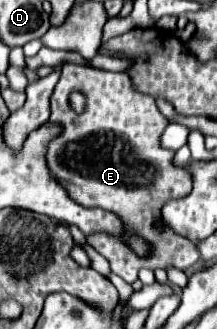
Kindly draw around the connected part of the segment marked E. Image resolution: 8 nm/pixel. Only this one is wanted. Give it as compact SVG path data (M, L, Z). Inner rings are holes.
M64 64L60 82L56 84L54 94L52 94L50 120L64 124L64 132L48 144L46 160L48 160L48 168L62 182L62 186L68 190L68 194L86 208L104 208L104 210L116 212L124 220L124 226L130 232L138 232L142 238L146 238L152 244L152 256L138 258L118 238L102 234L102 232L90 234L88 244L110 262L110 268L114 274L118 274L128 284L132 284L138 278L138 272L142 268L168 270L174 266L184 272L186 268L190 268L192 264L198 262L200 256L198 256L196 246L192 242L188 242L188 238L180 238L180 234L172 234L172 230L166 228L166 222L162 220L162 214L160 214L164 202L172 200L172 198L184 198L192 192L192 174L188 174L188 166L174 164L174 150L160 146L160 136L162 136L164 128L168 126L168 120L160 114L154 98L136 92L130 84L130 78L124 72L104 72L104 70L96 70L96 68L88 68L88 66ZM72 90L80 90L88 98L88 106L84 108L84 114L76 114L72 110L72 104L68 102L68 94L72 94Z

